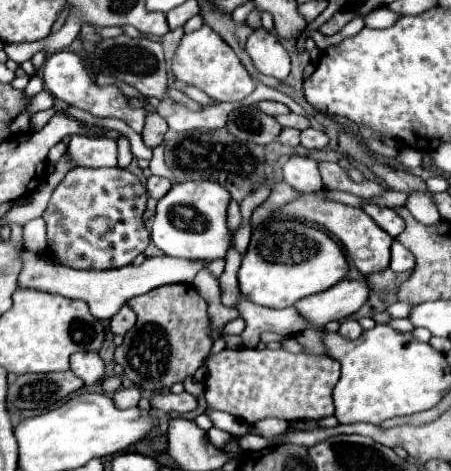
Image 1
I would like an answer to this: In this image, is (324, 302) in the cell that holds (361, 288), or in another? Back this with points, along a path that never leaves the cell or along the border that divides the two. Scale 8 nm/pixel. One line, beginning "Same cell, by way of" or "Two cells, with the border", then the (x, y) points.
Same cell, by way of (341, 304)

